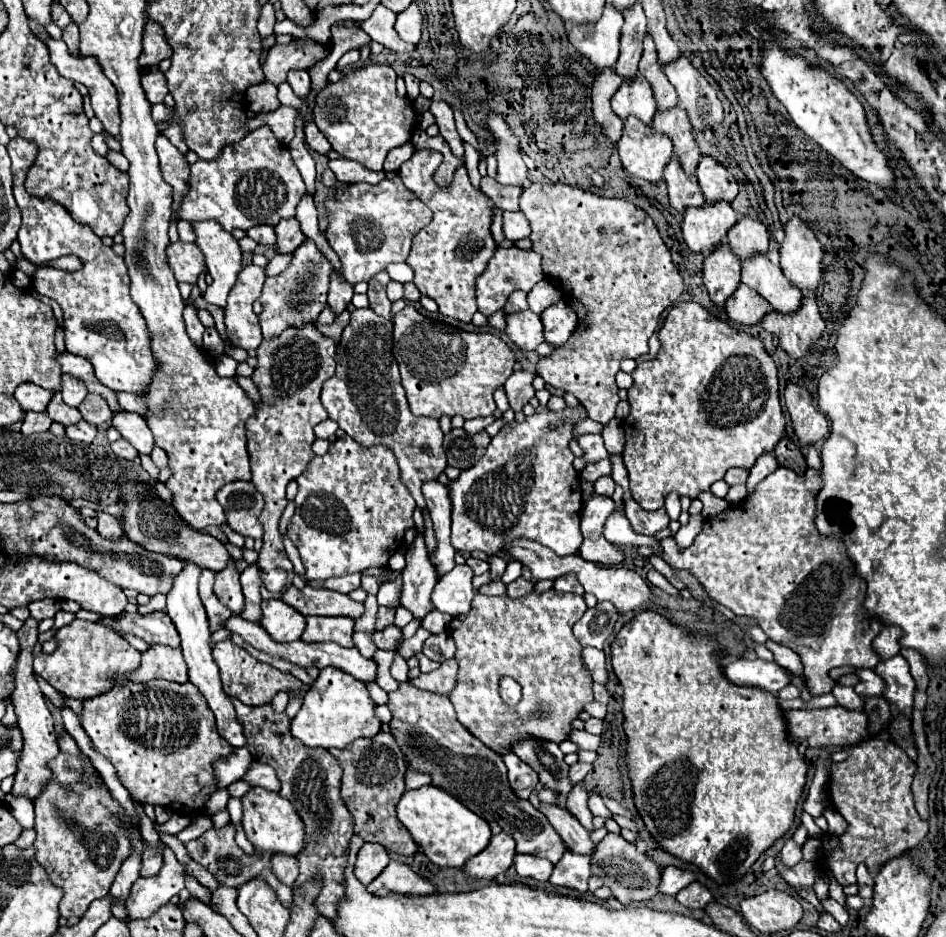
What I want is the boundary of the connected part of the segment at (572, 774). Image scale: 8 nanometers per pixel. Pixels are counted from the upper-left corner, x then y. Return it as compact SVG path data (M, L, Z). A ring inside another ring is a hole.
M576 763L576 765L572 765L570 771L568 771L570 783L580 783L586 777L588 771L592 771L592 765L590 763Z

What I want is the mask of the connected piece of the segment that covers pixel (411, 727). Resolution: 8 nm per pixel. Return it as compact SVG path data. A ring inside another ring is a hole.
M398 683L398 689L388 693L386 705L392 711L390 733L414 771L428 773L434 787L442 787L484 821L496 821L516 841L518 853L530 853L558 863L566 845L528 799L520 799L510 791L502 757L490 747L484 747L480 739L458 723L456 711L446 695L424 691L410 683Z

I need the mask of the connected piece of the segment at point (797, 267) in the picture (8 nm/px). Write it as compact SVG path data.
M798 217L786 223L780 243L780 267L800 291L816 291L822 281L822 247L814 231Z

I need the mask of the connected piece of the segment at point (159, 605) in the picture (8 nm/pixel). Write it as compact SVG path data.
M162 593L154 595L146 607L138 607L138 611L140 611L140 613L150 613L150 611L164 611L164 609L166 609L166 597L164 597Z

